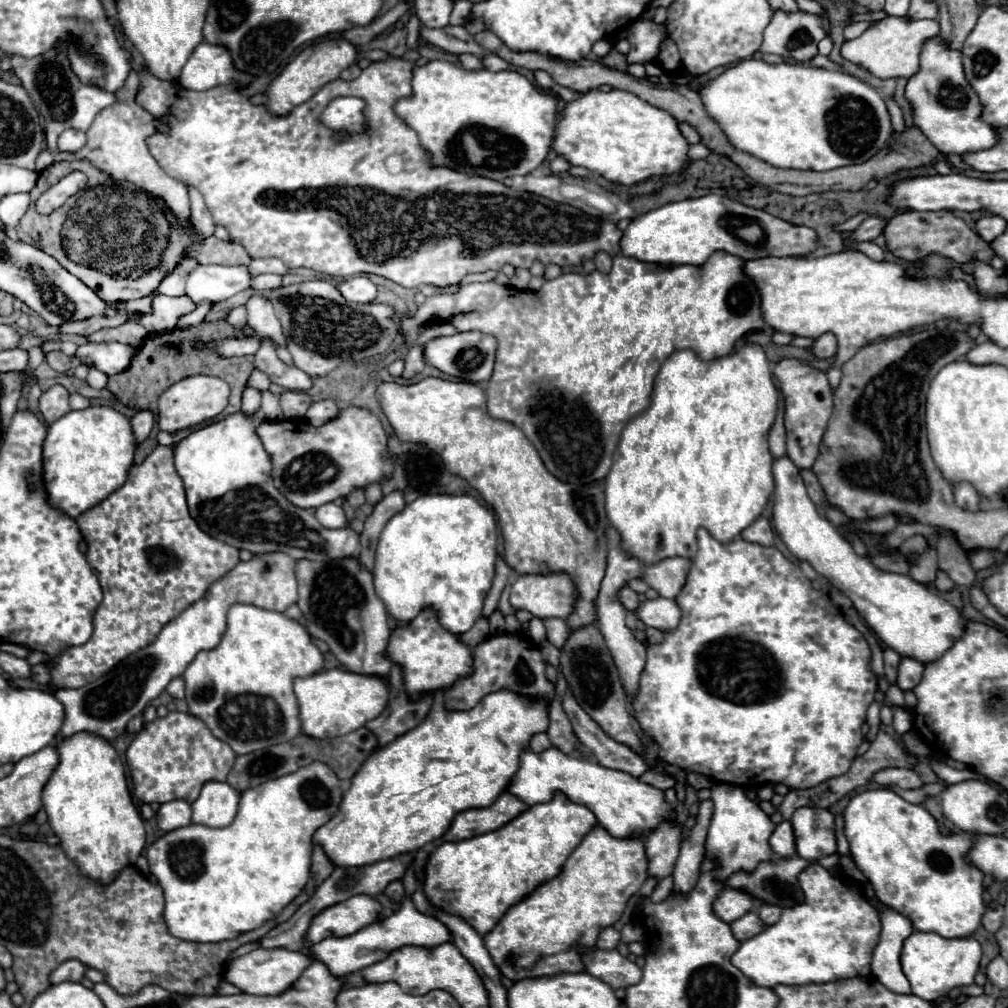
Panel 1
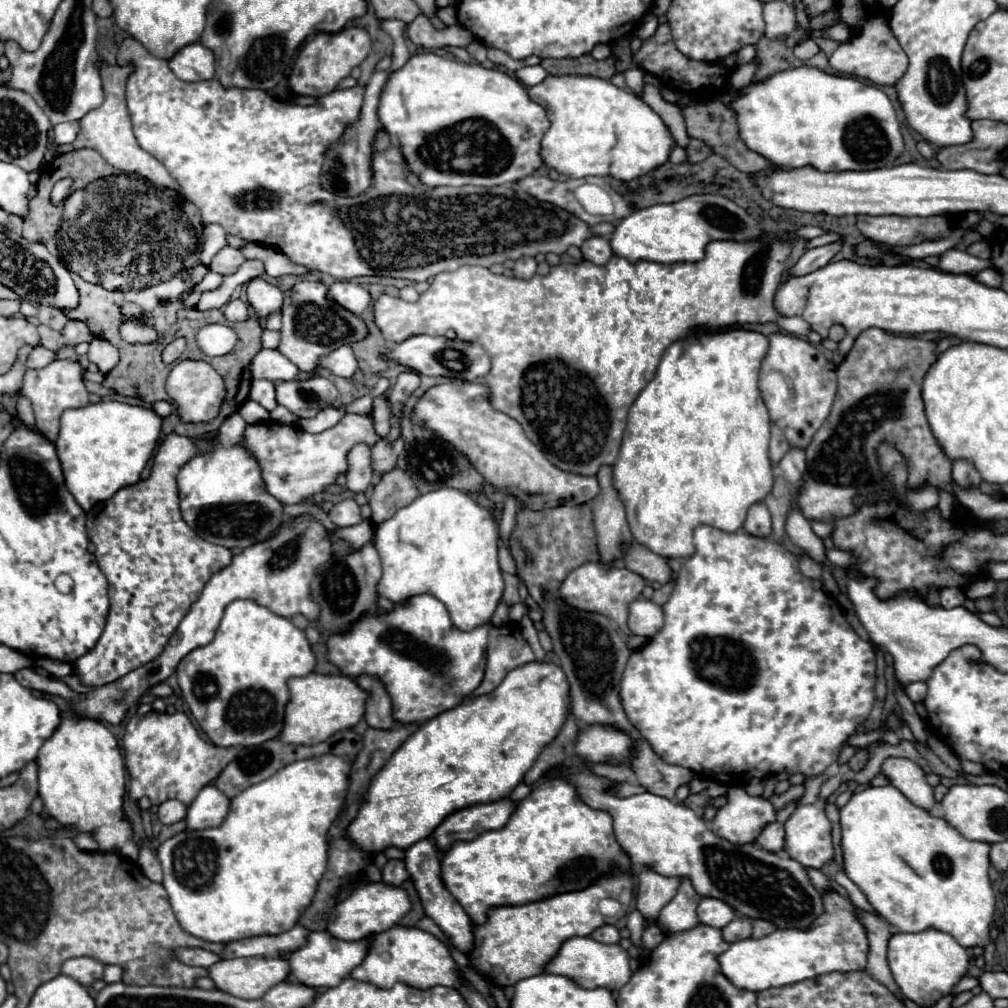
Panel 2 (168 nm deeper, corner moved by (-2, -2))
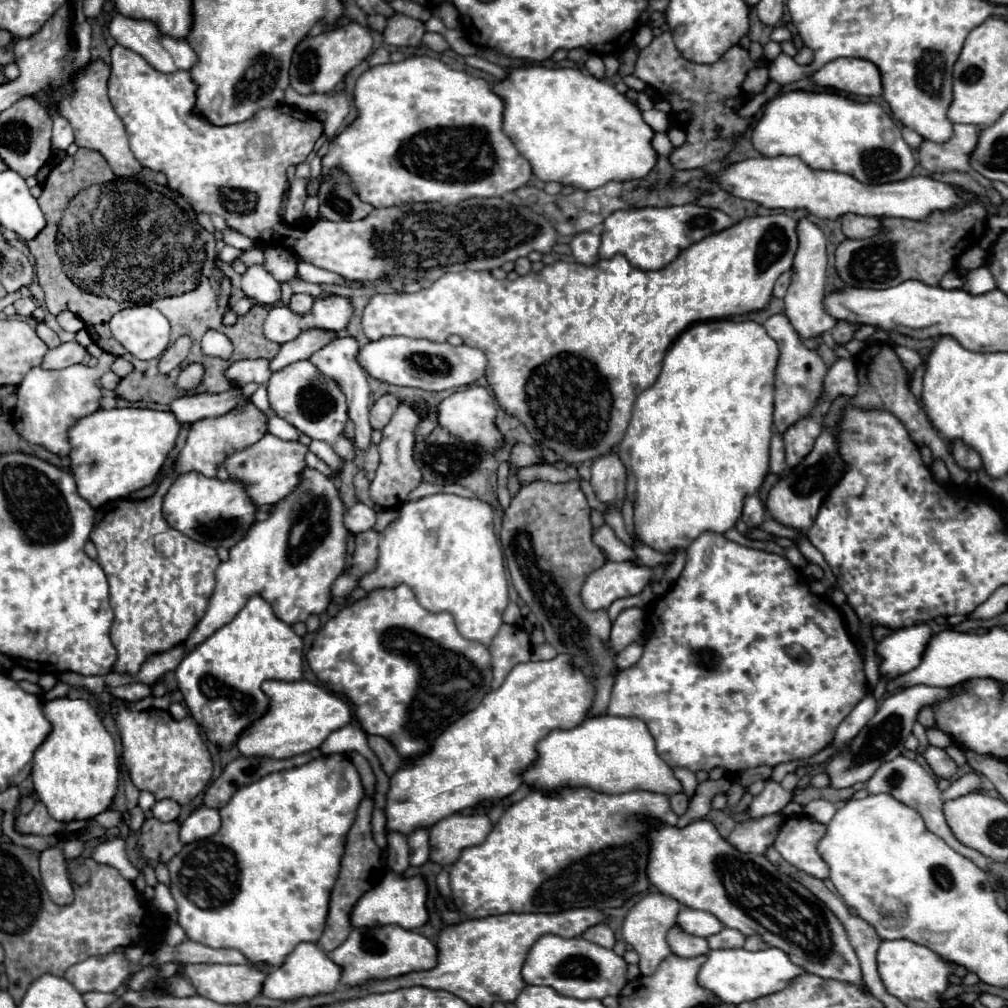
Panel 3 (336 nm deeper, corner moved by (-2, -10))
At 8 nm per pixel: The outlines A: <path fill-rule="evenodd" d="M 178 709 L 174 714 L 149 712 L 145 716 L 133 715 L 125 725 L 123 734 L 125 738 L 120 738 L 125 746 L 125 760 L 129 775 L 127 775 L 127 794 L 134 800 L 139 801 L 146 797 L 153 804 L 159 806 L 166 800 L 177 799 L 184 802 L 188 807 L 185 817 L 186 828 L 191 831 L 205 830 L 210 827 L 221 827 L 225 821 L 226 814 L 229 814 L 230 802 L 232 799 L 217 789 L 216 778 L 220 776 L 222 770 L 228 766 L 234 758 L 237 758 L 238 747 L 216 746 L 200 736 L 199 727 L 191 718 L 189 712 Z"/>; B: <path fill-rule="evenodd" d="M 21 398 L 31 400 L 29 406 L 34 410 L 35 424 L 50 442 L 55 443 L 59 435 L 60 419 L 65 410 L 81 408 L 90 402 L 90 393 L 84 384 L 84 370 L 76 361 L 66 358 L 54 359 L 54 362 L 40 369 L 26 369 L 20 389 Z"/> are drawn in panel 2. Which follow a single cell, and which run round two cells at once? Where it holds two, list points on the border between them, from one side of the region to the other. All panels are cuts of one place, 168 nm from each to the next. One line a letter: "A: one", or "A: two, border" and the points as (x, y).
A: two, border (210, 783), (205, 785), (187, 806)
B: one

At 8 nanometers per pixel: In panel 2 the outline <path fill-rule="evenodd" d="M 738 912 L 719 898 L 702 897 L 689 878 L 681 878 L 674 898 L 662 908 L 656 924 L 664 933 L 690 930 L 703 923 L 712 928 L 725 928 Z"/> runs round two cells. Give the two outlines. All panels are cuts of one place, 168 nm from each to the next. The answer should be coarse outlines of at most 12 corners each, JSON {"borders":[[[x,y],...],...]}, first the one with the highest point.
{"borders":[[[681,878],[674,898],[656,924],[664,933],[700,924],[702,896],[689,878]],[[702,897],[700,923],[722,929],[738,912],[719,898]]]}

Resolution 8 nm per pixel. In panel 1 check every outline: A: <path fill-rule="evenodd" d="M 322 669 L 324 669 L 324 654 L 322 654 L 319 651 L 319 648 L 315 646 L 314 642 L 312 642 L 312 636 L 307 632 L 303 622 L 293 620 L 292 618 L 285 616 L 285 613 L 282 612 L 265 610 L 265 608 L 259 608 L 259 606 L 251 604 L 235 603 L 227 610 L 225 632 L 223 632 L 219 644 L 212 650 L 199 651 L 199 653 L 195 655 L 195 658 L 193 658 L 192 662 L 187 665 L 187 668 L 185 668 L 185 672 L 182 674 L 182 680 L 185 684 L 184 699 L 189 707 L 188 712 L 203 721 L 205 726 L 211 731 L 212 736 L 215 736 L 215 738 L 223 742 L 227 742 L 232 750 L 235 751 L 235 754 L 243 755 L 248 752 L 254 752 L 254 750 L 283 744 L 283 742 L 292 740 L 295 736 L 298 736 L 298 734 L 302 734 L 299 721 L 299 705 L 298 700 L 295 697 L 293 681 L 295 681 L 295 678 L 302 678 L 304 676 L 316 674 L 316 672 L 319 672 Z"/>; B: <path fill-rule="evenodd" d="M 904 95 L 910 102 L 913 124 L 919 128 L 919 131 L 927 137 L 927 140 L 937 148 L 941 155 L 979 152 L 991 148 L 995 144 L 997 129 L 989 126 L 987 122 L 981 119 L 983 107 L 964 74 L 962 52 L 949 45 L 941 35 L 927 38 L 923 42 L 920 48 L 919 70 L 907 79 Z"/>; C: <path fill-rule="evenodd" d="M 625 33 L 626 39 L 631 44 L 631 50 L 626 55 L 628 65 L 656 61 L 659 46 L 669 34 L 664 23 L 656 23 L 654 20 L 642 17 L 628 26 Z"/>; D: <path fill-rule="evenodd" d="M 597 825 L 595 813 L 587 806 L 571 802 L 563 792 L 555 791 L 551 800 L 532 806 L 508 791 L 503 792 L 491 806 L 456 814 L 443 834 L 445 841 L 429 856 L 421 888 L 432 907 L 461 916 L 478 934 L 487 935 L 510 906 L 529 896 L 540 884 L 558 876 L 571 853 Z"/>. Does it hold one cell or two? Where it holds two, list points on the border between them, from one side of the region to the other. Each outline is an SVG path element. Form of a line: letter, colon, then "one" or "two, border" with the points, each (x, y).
A: one
B: one
C: one
D: two, border (528, 806), (513, 819), (491, 831), (464, 839), (445, 841)

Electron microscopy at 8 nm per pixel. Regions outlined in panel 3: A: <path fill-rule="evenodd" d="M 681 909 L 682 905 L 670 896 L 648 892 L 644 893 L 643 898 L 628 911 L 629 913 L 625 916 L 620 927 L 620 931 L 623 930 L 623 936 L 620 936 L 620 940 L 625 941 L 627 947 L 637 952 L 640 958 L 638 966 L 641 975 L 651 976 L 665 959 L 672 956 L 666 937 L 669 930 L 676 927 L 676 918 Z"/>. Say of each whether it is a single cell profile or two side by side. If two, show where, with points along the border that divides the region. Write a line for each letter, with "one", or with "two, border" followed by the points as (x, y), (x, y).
A: one

